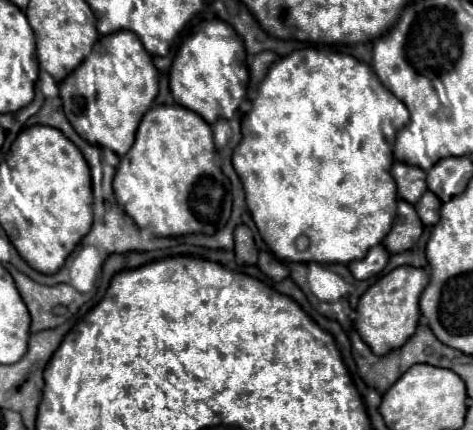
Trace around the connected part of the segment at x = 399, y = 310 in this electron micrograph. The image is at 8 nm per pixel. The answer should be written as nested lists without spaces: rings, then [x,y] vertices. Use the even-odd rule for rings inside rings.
[[[403,265],[393,269],[389,275],[383,275],[359,299],[355,327],[375,355],[385,355],[391,349],[401,347],[415,333],[419,321],[419,297],[427,287],[427,281],[429,275],[425,269]]]

